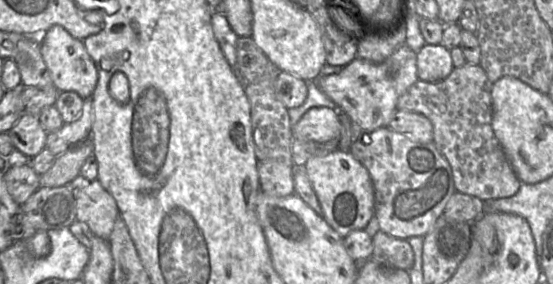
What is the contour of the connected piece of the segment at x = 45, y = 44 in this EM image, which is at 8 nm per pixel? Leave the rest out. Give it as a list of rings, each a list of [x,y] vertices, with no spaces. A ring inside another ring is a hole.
[[[60,25],[52,26],[38,37],[41,54],[54,87],[59,92],[75,92],[82,99],[92,96],[98,82],[98,71],[84,42],[74,38]]]

